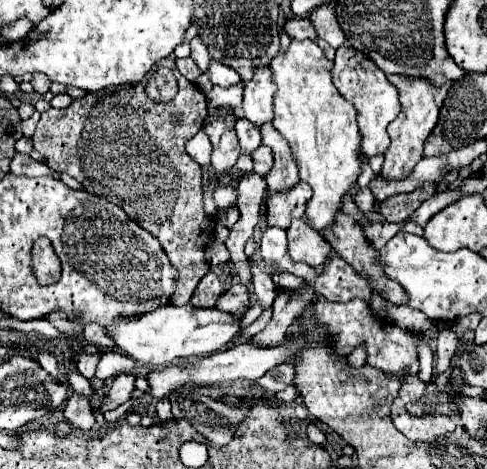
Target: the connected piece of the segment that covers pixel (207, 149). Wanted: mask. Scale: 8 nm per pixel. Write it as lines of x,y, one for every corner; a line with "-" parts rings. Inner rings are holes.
200,129
188,143
186,143
186,153
196,161
200,163
202,167
210,165
210,153
212,153
212,143
206,135
204,129

